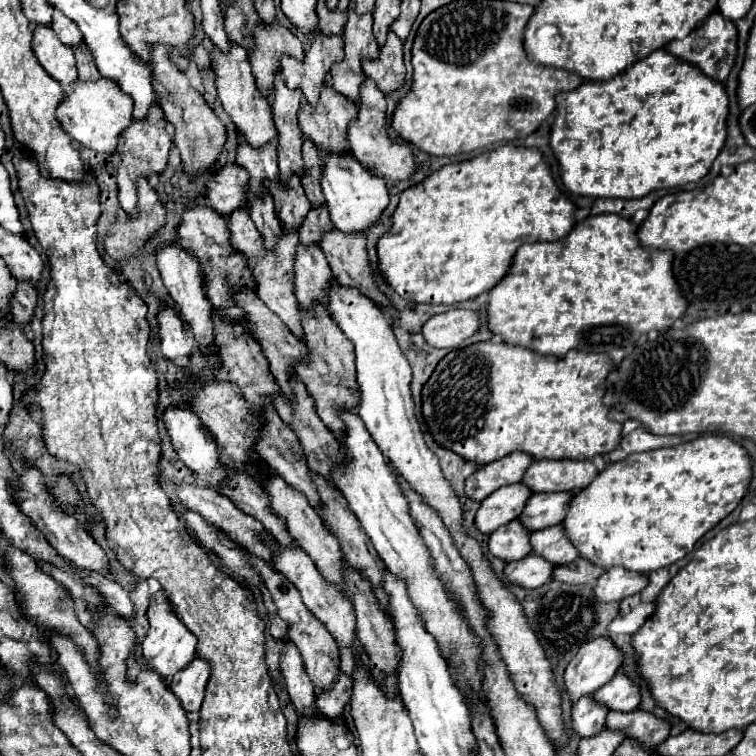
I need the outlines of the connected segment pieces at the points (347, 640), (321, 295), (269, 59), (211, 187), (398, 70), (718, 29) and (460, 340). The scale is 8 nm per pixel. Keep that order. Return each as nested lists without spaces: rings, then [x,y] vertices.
[[[284,547],[276,553],[274,557],[276,569],[280,573],[284,573],[288,577],[288,581],[292,581],[296,585],[296,589],[302,595],[304,605],[308,607],[308,611],[322,621],[322,625],[330,631],[330,635],[336,639],[336,643],[340,645],[340,669],[344,673],[354,675],[354,669],[358,669],[360,659],[362,659],[362,645],[358,643],[358,639],[354,637],[354,607],[350,605],[350,599],[344,597],[332,583],[328,583],[316,569],[314,561],[310,561],[310,557],[300,549],[300,547]]]
[[[298,245],[296,255],[296,297],[304,309],[310,309],[314,301],[326,303],[326,289],[332,285],[332,271],[318,245]]]
[[[278,21],[274,25],[258,23],[254,29],[254,49],[250,51],[250,63],[252,73],[256,77],[256,87],[262,91],[266,99],[274,93],[274,77],[280,71],[280,59],[284,55],[290,55],[296,61],[302,61],[304,49],[298,37],[282,27]]]
[[[226,165],[222,171],[210,175],[208,179],[208,195],[206,205],[216,209],[222,217],[230,217],[234,209],[250,209],[248,207],[248,181],[250,175],[240,165]]]
[[[390,31],[384,47],[380,49],[378,59],[364,61],[362,69],[382,93],[392,93],[404,85],[406,67],[402,55],[402,41]]]
[[[712,13],[698,29],[694,29],[688,37],[672,41],[666,45],[666,51],[700,67],[706,75],[724,81],[728,77],[728,73],[732,71],[734,63],[736,63],[736,51],[738,51],[738,29],[736,25],[720,15],[720,13]]]
[[[450,309],[434,315],[424,325],[424,337],[432,347],[460,347],[480,329],[480,317],[470,309]]]

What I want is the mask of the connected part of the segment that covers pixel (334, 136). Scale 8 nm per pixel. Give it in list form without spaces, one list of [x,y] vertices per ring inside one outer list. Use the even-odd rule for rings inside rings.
[[[326,83],[322,87],[320,101],[318,101],[316,107],[312,107],[306,99],[302,99],[302,109],[298,113],[298,123],[300,123],[300,129],[302,129],[304,137],[310,137],[310,141],[314,141],[314,145],[318,149],[322,149],[322,153],[346,153],[346,155],[350,155],[346,129],[348,129],[350,121],[354,121],[354,117],[358,117],[358,107],[354,103],[350,103],[344,95],[336,93],[330,83]]]

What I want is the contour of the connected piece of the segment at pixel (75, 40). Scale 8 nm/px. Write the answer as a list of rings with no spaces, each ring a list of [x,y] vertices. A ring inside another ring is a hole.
[[[54,11],[54,21],[52,21],[52,29],[58,35],[58,39],[66,45],[66,47],[80,47],[82,43],[82,33],[80,29],[74,25],[74,21],[70,21],[68,17],[62,17],[62,13]]]

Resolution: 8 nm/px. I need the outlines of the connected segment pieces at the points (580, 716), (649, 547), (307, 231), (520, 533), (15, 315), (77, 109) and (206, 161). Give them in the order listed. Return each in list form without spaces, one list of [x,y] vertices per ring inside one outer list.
[[[592,695],[580,697],[572,709],[572,727],[580,737],[598,735],[606,725],[606,705],[598,705]]]
[[[702,435],[694,441],[688,441],[688,443],[680,443],[676,447],[668,447],[668,449],[654,449],[654,451],[646,451],[646,453],[634,453],[630,457],[626,457],[624,461],[618,461],[614,465],[608,465],[588,487],[576,491],[572,503],[570,503],[570,509],[568,509],[568,517],[564,519],[564,527],[566,527],[566,533],[570,537],[570,541],[578,547],[580,555],[582,557],[588,557],[594,565],[602,565],[604,569],[610,569],[614,565],[622,565],[630,571],[638,571],[638,573],[650,573],[650,571],[656,571],[656,569],[662,569],[662,567],[668,567],[680,559],[684,559],[696,545],[696,541],[706,535],[714,525],[718,525],[724,517],[728,517],[738,505],[740,501],[744,499],[744,495],[748,493],[748,487],[750,487],[750,481],[752,481],[752,459],[750,459],[750,453],[736,441],[732,441],[730,437],[724,437],[724,435]]]
[[[326,205],[318,207],[318,209],[312,209],[306,219],[304,219],[304,225],[300,227],[298,235],[300,235],[300,241],[314,241],[314,243],[320,243],[322,241],[322,233],[334,229],[330,217],[328,217],[328,209]]]
[[[520,521],[502,525],[490,535],[488,549],[498,559],[518,561],[530,553],[530,531]]]
[[[18,283],[18,289],[12,297],[12,321],[26,329],[26,325],[34,317],[34,309],[36,309],[36,291],[28,283],[22,285]]]
[[[106,77],[88,83],[74,81],[74,93],[66,95],[56,111],[56,119],[60,121],[62,129],[82,147],[104,155],[114,155],[120,135],[132,123],[132,105],[134,103],[130,97],[126,97],[126,93],[122,93],[118,85]]]
[[[154,45],[154,51],[150,55],[152,55],[152,63],[148,67],[152,69],[152,77],[154,77],[152,81],[154,81],[154,89],[158,93],[158,103],[162,107],[166,119],[176,127],[174,143],[180,151],[184,173],[190,179],[194,179],[200,173],[212,171],[212,167],[218,161],[218,155],[226,143],[226,127],[214,115],[214,111],[206,105],[204,97],[190,85],[186,75],[182,71],[178,71],[178,67],[174,63],[170,63],[168,49],[164,45]]]

